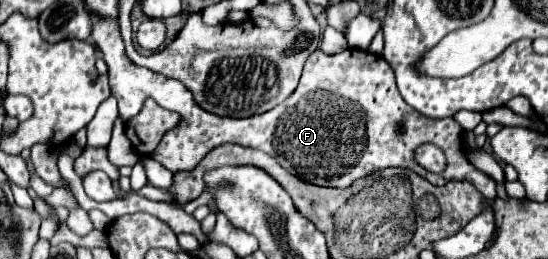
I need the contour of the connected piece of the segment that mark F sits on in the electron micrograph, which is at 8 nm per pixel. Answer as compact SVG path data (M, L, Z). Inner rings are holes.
M94 22L94 30L92 30L92 42L96 44L96 48L102 52L102 58L108 64L108 78L110 78L110 90L112 96L118 100L118 110L120 110L120 118L122 122L128 122L130 118L134 118L140 108L142 102L146 98L156 98L156 102L172 112L178 112L182 116L180 126L176 126L174 130L170 130L165 134L153 152L152 157L158 162L162 162L168 170L178 172L178 170L192 170L208 150L224 144L224 142L234 142L240 146L250 146L250 148L260 148L266 154L276 156L276 160L290 170L292 174L300 176L302 180L316 184L316 186L334 186L334 188L348 188L354 180L364 178L376 170L388 168L388 166L402 166L402 168L412 168L414 172L422 174L422 178L426 178L428 182L442 186L448 180L470 180L470 182L482 182L484 174L478 172L460 152L460 134L462 128L452 120L452 118L444 118L444 120L432 120L426 118L424 114L418 114L414 108L410 108L404 98L398 94L396 82L394 82L394 70L390 68L390 64L382 58L382 56L374 56L366 50L354 50L354 48L346 48L340 54L328 56L322 50L316 50L310 54L310 58L304 64L304 72L300 78L298 88L292 92L290 98L286 98L280 106L272 108L270 112L258 114L258 116L250 116L250 118L228 118L228 116L216 116L210 114L206 110L202 110L194 96L190 94L190 90L186 90L186 86L178 80L166 78L158 72L152 72L148 68L138 68L132 60L128 60L126 52L124 52L124 42L120 36L120 28L116 26L116 22ZM362 110L364 110L364 122L366 122L366 148L362 152ZM424 144L434 144L438 148L444 150L446 154L446 168L440 174L428 172L424 170L416 160L414 160L414 152L418 146Z

